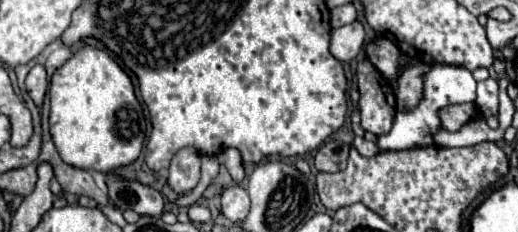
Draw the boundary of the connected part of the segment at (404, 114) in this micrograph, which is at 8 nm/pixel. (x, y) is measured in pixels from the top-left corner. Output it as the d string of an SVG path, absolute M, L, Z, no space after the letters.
M430 65L430 71L424 73L424 95L414 109L398 109L394 117L394 127L390 133L378 137L380 151L402 151L414 147L436 145L434 135L442 129L440 109L454 103L472 103L476 99L476 79L472 73L458 65Z

